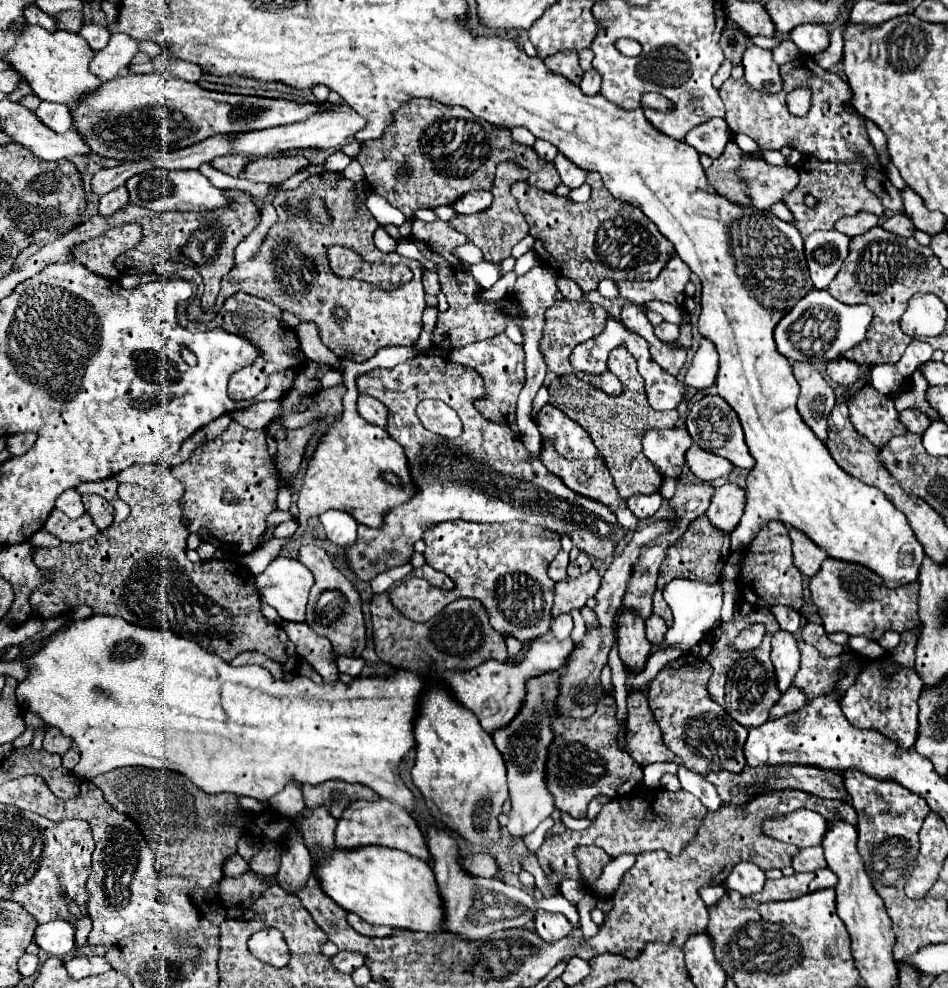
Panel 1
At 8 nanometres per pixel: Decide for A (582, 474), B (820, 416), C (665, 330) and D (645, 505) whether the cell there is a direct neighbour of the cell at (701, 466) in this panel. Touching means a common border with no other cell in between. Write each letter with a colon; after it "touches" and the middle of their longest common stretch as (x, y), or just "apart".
A: apart
B: apart
C: apart
D: apart

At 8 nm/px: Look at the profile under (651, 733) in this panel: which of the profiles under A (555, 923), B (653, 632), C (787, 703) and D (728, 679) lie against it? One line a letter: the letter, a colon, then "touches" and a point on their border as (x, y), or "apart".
A: apart
B: apart
C: apart
D: apart

